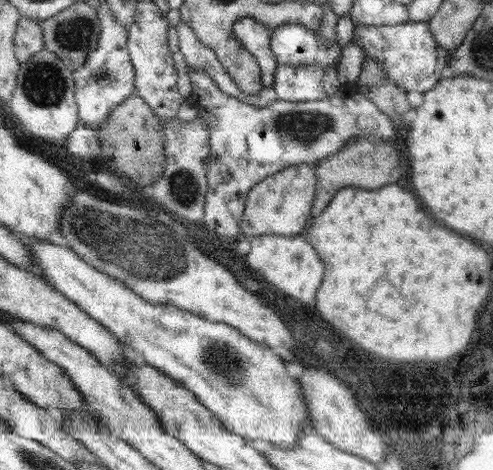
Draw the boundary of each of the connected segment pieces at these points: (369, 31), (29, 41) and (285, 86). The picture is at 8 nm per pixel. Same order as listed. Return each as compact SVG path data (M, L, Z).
M424 22L401 23L395 26L355 26L351 41L362 48L364 58L379 61L385 77L407 92L424 93L443 77L447 69L449 52L435 42Z
M22 17L15 36L16 55L25 64L37 52L46 49L45 35L41 21Z
M277 65L273 74L273 92L279 100L299 102L329 98L341 84L333 66L319 70L312 65Z

